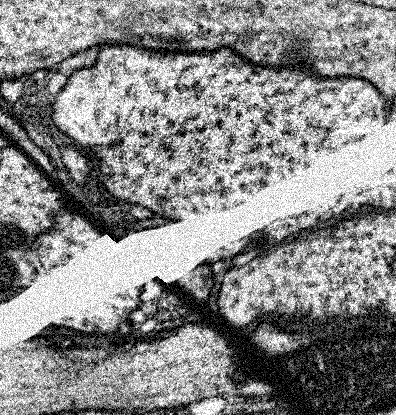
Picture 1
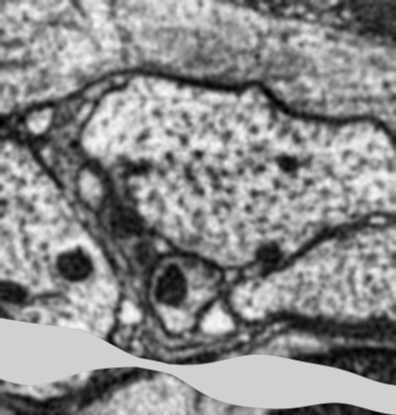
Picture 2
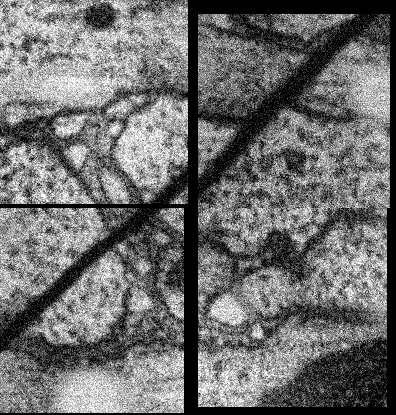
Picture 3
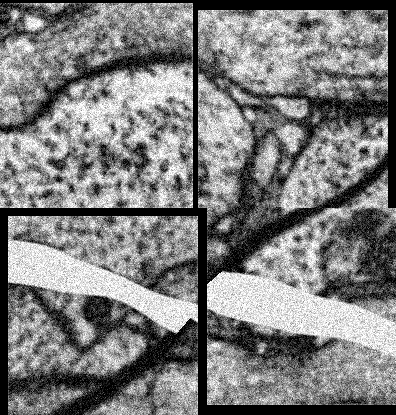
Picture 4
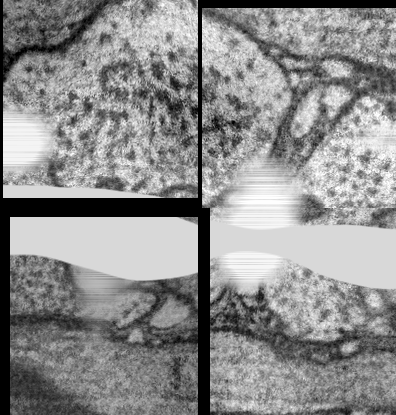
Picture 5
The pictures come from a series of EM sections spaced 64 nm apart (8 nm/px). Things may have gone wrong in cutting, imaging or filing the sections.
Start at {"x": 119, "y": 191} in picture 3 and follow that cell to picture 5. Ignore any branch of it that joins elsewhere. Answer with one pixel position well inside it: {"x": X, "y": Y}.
{"x": 307, "y": 113}

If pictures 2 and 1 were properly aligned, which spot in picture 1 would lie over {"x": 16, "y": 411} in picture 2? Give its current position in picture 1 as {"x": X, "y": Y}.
{"x": 44, "y": 338}

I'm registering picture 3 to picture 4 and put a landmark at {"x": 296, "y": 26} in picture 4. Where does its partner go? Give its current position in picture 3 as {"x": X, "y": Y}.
{"x": 53, "y": 39}

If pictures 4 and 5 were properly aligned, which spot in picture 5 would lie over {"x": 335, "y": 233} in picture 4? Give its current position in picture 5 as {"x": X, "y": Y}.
{"x": 361, "y": 293}

